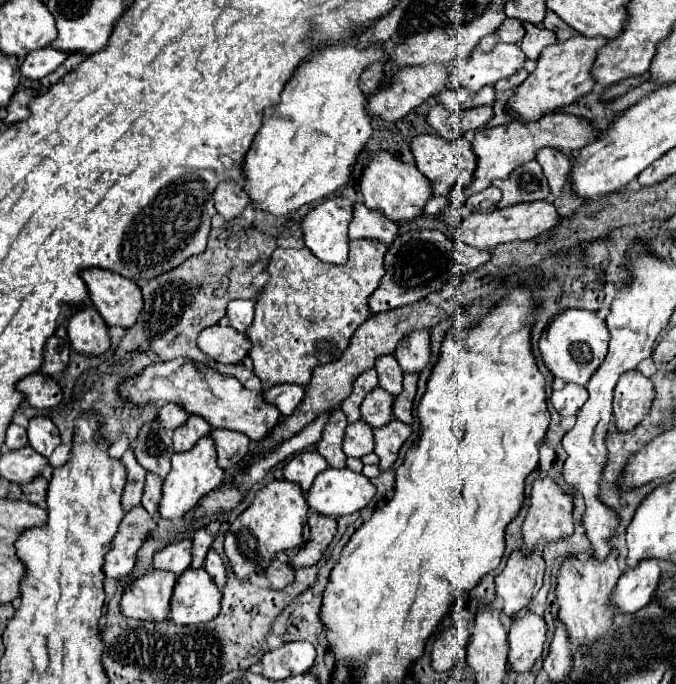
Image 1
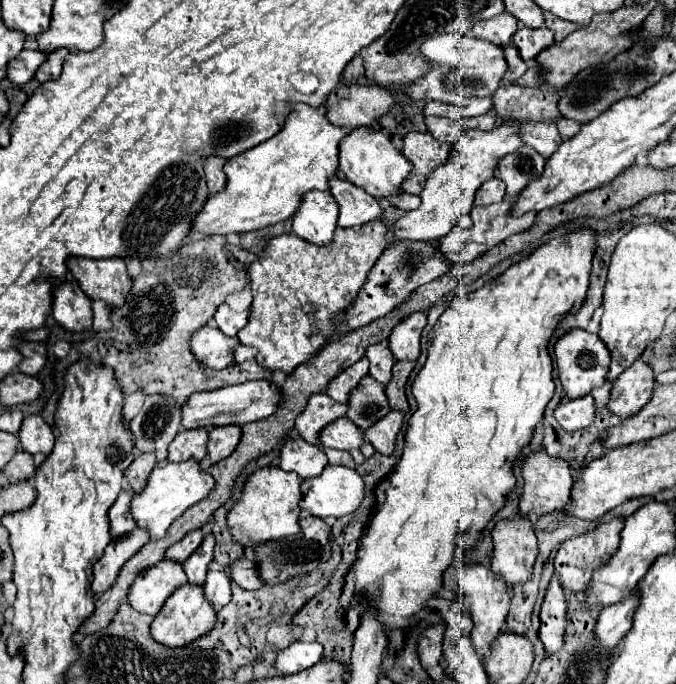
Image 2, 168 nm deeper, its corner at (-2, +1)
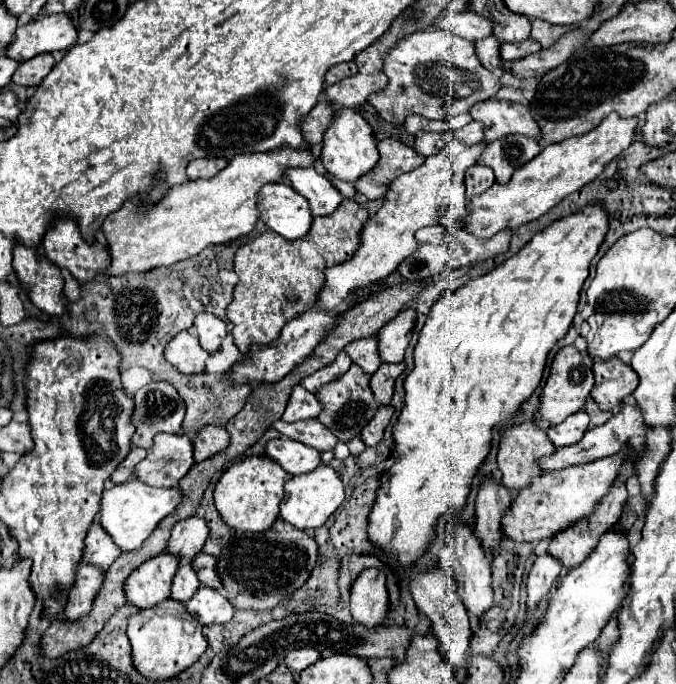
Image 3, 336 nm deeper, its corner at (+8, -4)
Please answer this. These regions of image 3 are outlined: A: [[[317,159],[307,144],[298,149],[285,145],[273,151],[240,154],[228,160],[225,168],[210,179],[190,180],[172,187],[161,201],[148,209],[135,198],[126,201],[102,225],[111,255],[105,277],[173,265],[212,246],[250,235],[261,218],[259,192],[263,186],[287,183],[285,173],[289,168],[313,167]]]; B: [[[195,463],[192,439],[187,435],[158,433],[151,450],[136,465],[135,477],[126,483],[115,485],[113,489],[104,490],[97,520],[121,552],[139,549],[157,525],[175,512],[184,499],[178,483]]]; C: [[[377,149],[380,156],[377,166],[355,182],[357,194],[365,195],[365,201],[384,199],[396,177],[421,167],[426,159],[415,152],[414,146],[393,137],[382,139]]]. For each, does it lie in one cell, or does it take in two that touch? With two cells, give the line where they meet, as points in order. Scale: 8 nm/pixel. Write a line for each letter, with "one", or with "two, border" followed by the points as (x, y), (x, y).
A: one
B: two, border (135, 477), (153, 486), (178, 486)
C: one

